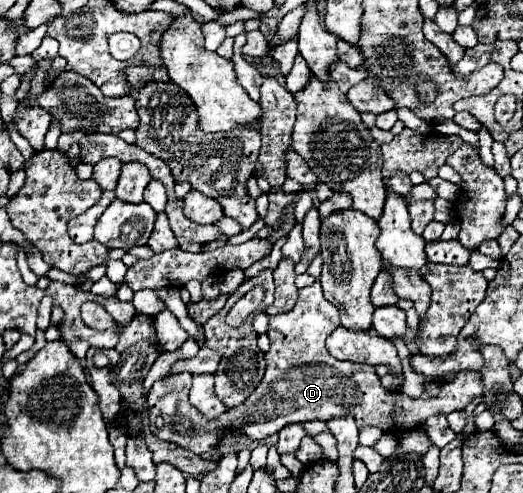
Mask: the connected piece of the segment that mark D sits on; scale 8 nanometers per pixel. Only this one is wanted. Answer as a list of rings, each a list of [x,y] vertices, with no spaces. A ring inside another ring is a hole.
[[[319,280],[305,290],[301,290],[299,300],[293,310],[285,314],[277,314],[269,322],[269,338],[271,350],[265,354],[267,370],[261,384],[253,390],[253,394],[241,406],[229,410],[221,418],[209,422],[189,404],[189,388],[193,374],[181,372],[173,374],[169,380],[155,382],[149,390],[147,404],[149,404],[149,428],[151,432],[161,438],[169,440],[177,446],[189,448],[195,454],[205,454],[213,448],[213,442],[219,442],[223,430],[241,430],[253,440],[263,440],[275,432],[279,432],[287,424],[307,422],[307,420],[329,420],[329,418],[343,418],[353,416],[357,428],[363,430],[365,426],[377,426],[383,432],[409,432],[417,426],[423,426],[427,418],[437,414],[449,414],[455,410],[465,410],[469,402],[483,394],[483,380],[477,370],[461,370],[455,378],[441,382],[439,394],[431,396],[427,390],[419,398],[409,398],[403,392],[393,392],[383,388],[381,378],[377,376],[375,368],[369,364],[355,364],[355,362],[341,362],[333,358],[325,348],[325,338],[340,326],[340,312],[331,302],[325,300],[323,288]],[[163,398],[171,400],[171,412],[163,410]],[[163,416],[165,424],[161,428],[155,426],[155,418]]]

